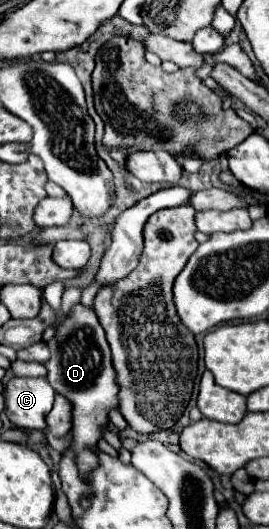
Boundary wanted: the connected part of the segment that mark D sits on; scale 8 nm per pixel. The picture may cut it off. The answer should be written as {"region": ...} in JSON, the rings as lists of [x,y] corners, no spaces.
{"region":[[[80,303],[66,319],[60,321],[54,339],[48,343],[52,353],[50,363],[46,363],[48,381],[56,393],[66,395],[66,399],[70,399],[70,403],[74,405],[74,427],[70,447],[74,447],[78,469],[88,471],[96,463],[94,447],[98,439],[102,439],[102,425],[108,423],[108,411],[112,407],[118,407],[118,383],[116,371],[110,363],[110,347],[94,311],[86,309]]]}

